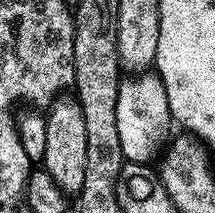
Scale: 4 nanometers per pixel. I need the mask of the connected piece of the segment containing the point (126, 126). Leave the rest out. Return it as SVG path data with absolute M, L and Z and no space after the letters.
M140 73L121 82L118 89L118 138L122 140L122 153L127 162L151 164L165 150L171 127L174 127L174 120L168 111L166 89L159 75Z

